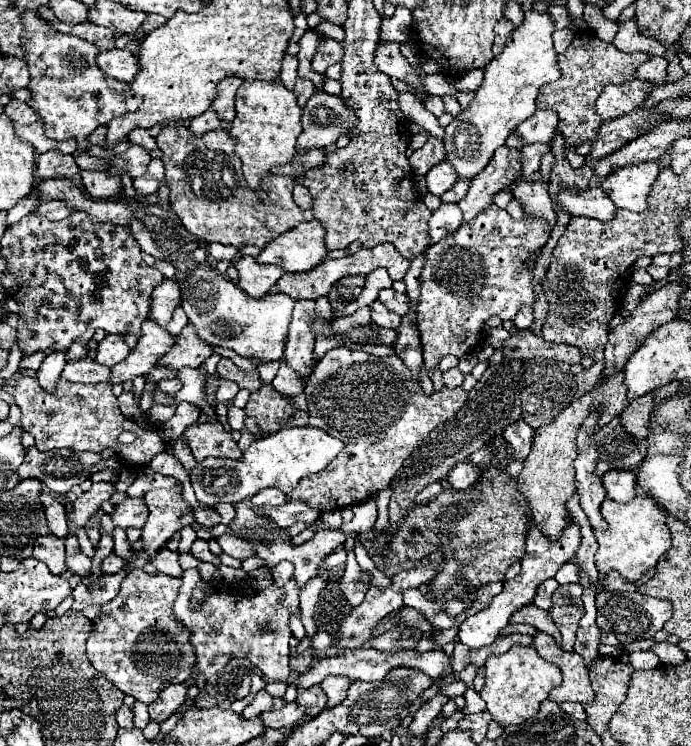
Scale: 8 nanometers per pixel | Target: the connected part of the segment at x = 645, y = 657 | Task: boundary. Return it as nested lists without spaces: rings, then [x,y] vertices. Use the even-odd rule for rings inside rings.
[[[635,650],[631,652],[631,666],[635,670],[651,670],[655,666],[659,666],[659,658],[653,650]]]

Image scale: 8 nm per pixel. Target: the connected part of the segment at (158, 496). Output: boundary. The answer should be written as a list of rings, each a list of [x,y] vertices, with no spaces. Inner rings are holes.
[[[151,490],[145,494],[145,502],[151,514],[143,528],[141,542],[145,544],[143,552],[153,558],[175,532],[191,526],[195,516],[193,506],[189,506],[175,490]]]

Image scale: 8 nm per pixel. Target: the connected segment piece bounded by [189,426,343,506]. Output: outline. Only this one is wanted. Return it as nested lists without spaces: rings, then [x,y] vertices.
[[[311,426],[301,428],[281,428],[261,440],[253,440],[253,444],[243,452],[241,460],[223,460],[223,458],[205,458],[197,462],[197,466],[189,472],[191,486],[199,502],[219,504],[219,502],[241,502],[249,500],[263,488],[281,488],[289,494],[301,478],[311,476],[323,468],[343,450],[343,442],[329,436],[323,430],[315,430]]]

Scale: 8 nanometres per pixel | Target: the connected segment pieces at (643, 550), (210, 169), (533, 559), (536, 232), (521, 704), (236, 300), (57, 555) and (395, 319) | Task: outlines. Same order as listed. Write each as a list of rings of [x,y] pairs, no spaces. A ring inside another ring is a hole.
[[[639,492],[627,504],[619,504],[607,498],[601,504],[601,516],[609,526],[607,530],[593,530],[599,544],[595,564],[601,576],[607,576],[611,570],[617,570],[625,578],[625,582],[635,582],[657,564],[661,554],[671,548],[671,534],[667,524],[673,518],[669,518],[645,492]]]
[[[167,124],[157,136],[157,146],[163,152],[165,180],[171,190],[171,208],[181,218],[181,224],[197,240],[209,244],[255,244],[265,248],[279,234],[295,228],[303,220],[313,220],[309,210],[301,210],[293,202],[293,178],[266,176],[258,189],[251,190],[243,178],[241,162],[235,154],[235,142],[223,128],[203,136],[193,134],[183,124]]]
[[[571,522],[559,536],[559,540],[547,540],[539,528],[531,528],[531,534],[527,536],[527,548],[525,548],[525,556],[521,558],[521,572],[513,578],[513,580],[507,580],[503,586],[503,592],[493,596],[493,602],[477,612],[475,616],[467,618],[461,628],[459,628],[459,634],[457,634],[457,642],[465,644],[467,648],[481,648],[481,646],[489,646],[497,636],[499,636],[499,630],[503,630],[507,624],[509,624],[509,618],[515,610],[519,610],[521,606],[527,606],[533,602],[535,598],[535,592],[539,588],[541,582],[553,578],[557,574],[557,570],[569,562],[575,552],[579,550],[579,544],[581,544],[581,534],[579,534],[579,526],[577,522]]]
[[[491,204],[479,216],[461,224],[455,232],[447,234],[437,244],[429,246],[425,254],[425,264],[421,272],[421,298],[419,298],[419,338],[423,346],[423,358],[427,372],[435,370],[443,356],[463,356],[471,352],[485,334],[485,322],[491,316],[501,316],[501,320],[511,320],[521,306],[533,304],[533,270],[523,268],[523,260],[531,256],[537,248],[547,242],[549,232],[543,220],[513,220],[505,210]]]
[[[513,646],[501,656],[491,656],[485,664],[485,686],[481,698],[487,702],[487,712],[501,726],[521,724],[539,712],[543,700],[549,692],[561,684],[561,670],[543,660],[533,646]]]
[[[199,266],[189,270],[181,286],[181,308],[189,324],[195,326],[199,338],[209,346],[221,346],[251,360],[279,360],[285,348],[285,336],[291,322],[291,308],[297,300],[287,294],[265,294],[261,298],[247,296],[231,280],[223,278],[215,268]]]
[[[43,534],[37,538],[35,548],[33,548],[33,558],[45,562],[51,570],[51,574],[63,574],[67,570],[65,566],[65,542],[51,536]]]
[[[373,302],[371,304],[371,318],[377,326],[383,326],[383,328],[391,328],[391,330],[397,330],[399,324],[401,324],[401,316],[387,310],[381,302]]]

